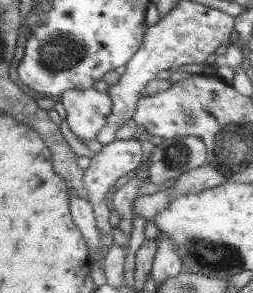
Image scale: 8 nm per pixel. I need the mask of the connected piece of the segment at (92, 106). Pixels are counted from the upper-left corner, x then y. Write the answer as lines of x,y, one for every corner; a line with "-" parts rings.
68,90
61,97
66,116
63,119
79,142
95,139
97,131
107,121
111,113
112,101
106,92

